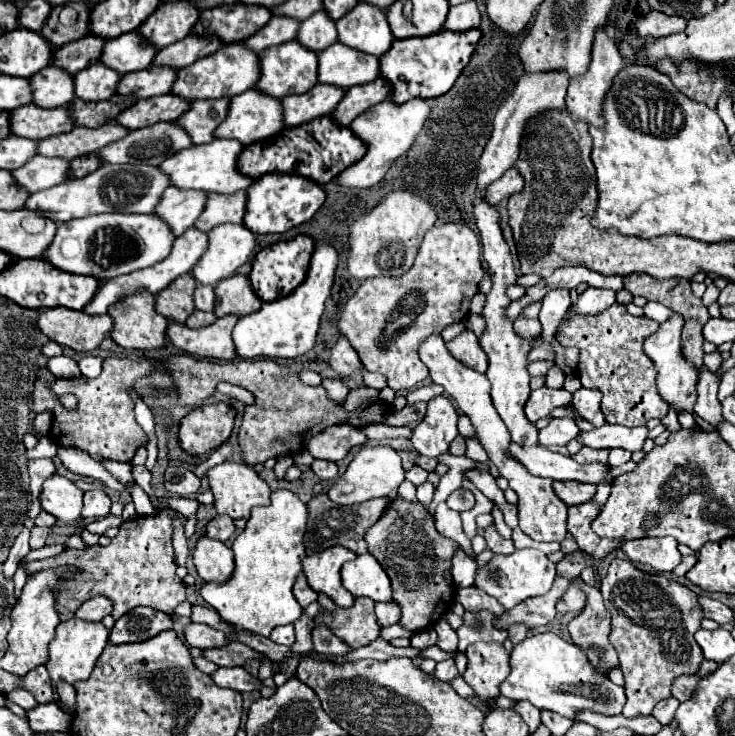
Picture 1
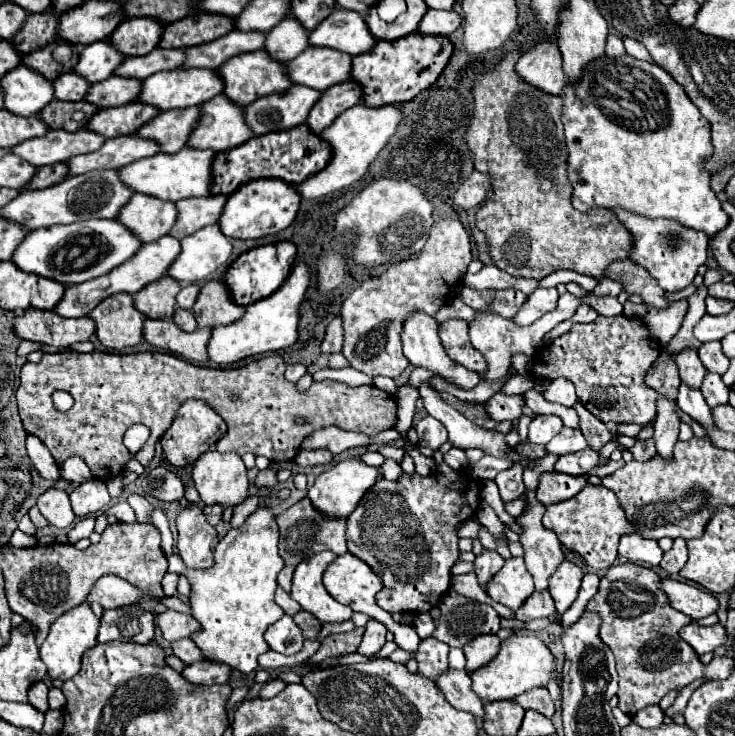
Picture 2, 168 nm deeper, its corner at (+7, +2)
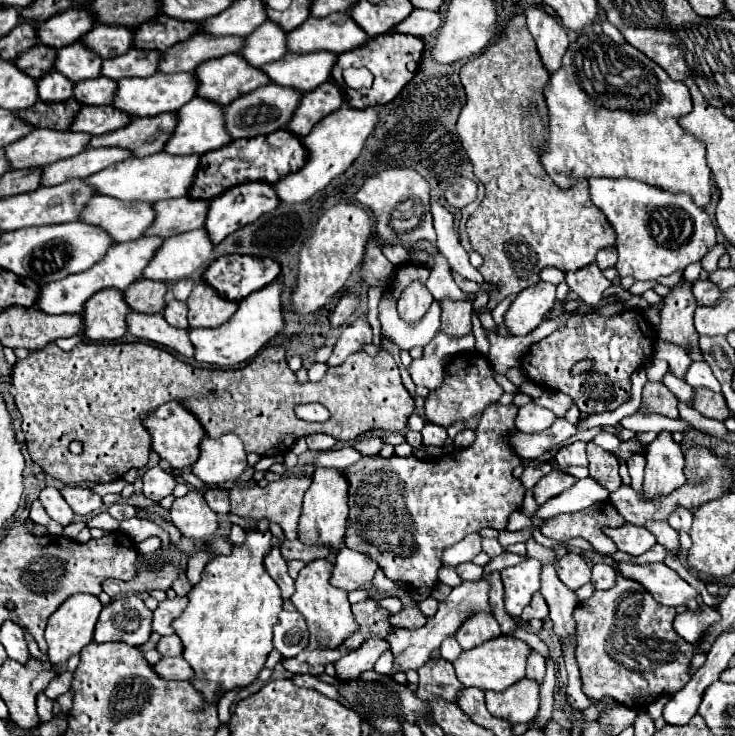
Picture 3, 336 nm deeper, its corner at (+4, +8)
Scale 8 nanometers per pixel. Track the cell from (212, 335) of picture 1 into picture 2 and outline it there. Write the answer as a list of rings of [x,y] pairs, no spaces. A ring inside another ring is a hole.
[[[144,320],[144,338],[156,348],[182,356],[184,360],[206,362],[208,360],[208,340],[212,328],[198,328],[194,332],[180,330],[172,320]]]

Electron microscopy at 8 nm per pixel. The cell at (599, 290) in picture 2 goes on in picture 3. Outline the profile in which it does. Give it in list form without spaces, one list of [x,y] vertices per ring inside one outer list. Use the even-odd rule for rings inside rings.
[[[589,178],[591,202],[605,214],[611,228],[617,234],[615,248],[619,250],[619,276],[633,276],[635,280],[657,280],[659,276],[669,276],[679,268],[699,262],[709,248],[715,246],[715,228],[709,214],[699,208],[689,194],[673,194],[669,190],[649,186],[635,178]]]

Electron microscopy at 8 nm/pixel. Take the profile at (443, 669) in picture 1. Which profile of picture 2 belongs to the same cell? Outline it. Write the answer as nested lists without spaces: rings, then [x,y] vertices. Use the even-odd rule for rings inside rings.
[[[448,668],[446,672],[436,676],[436,686],[442,690],[446,700],[458,710],[468,710],[474,716],[484,716],[482,700],[470,688],[470,676],[466,670]]]

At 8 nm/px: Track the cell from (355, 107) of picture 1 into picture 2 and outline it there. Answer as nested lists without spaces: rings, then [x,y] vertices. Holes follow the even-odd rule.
[[[342,82],[322,92],[316,106],[310,110],[306,124],[320,134],[326,130],[344,110],[362,102],[362,86],[358,82]]]

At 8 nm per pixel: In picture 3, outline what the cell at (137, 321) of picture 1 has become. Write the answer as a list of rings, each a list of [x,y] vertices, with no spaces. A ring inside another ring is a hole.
[[[115,288],[99,290],[85,302],[81,314],[85,322],[83,334],[89,340],[103,340],[103,342],[117,340],[127,332],[125,316],[129,312],[131,310],[123,300],[123,292]]]

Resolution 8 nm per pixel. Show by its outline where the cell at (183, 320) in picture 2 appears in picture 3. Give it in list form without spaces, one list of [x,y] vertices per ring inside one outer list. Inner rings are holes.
[[[167,300],[163,318],[175,328],[187,328],[189,326],[187,324],[187,304],[179,302],[179,300]]]

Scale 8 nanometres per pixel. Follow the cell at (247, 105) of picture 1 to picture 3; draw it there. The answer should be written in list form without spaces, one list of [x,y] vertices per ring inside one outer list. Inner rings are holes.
[[[193,98],[177,112],[177,126],[163,150],[173,156],[189,156],[189,154],[201,156],[203,152],[211,152],[215,148],[225,146],[227,142],[231,142],[231,138],[227,138],[227,132],[223,128],[223,106],[207,104],[207,100]]]

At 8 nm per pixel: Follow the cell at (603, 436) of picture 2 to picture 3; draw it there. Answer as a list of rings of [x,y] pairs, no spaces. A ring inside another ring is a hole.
[[[589,442],[587,458],[589,458],[589,478],[593,478],[601,486],[605,486],[609,492],[615,492],[615,488],[621,486],[619,462],[615,460],[615,456],[611,456],[611,452]]]

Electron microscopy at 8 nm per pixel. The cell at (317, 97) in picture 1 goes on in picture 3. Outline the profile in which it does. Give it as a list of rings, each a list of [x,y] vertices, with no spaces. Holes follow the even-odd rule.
[[[277,84],[261,86],[245,96],[239,96],[237,100],[233,100],[233,104],[227,104],[223,108],[225,130],[231,136],[231,140],[255,138],[259,134],[271,134],[275,130],[281,130],[291,120],[295,108],[299,106],[301,96],[303,96],[301,92],[291,92],[291,88],[279,88]]]

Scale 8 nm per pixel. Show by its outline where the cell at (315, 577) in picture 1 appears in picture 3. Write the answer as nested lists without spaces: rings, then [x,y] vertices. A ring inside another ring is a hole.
[[[315,560],[307,564],[299,578],[295,580],[295,594],[291,596],[293,606],[305,616],[307,630],[309,630],[309,650],[315,648],[337,648],[341,646],[351,634],[359,630],[359,624],[353,620],[351,604],[347,600],[347,592],[333,588],[329,578],[333,572],[333,564],[327,560]]]

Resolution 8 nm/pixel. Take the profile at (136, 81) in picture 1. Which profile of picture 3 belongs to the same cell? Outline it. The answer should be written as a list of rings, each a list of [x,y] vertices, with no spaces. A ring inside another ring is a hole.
[[[99,76],[99,78],[93,78],[93,80],[77,82],[75,88],[73,88],[73,96],[79,104],[101,106],[101,104],[111,104],[115,88],[117,88],[117,82]]]

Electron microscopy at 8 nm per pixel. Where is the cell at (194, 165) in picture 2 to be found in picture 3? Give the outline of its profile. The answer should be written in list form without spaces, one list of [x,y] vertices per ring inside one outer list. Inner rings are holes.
[[[167,152],[151,154],[147,158],[127,158],[117,162],[101,172],[87,176],[85,184],[91,186],[97,194],[111,196],[123,202],[159,202],[165,198],[179,198],[187,192],[187,184],[191,184],[191,176],[195,176],[195,168],[199,166],[199,156],[167,156]]]

